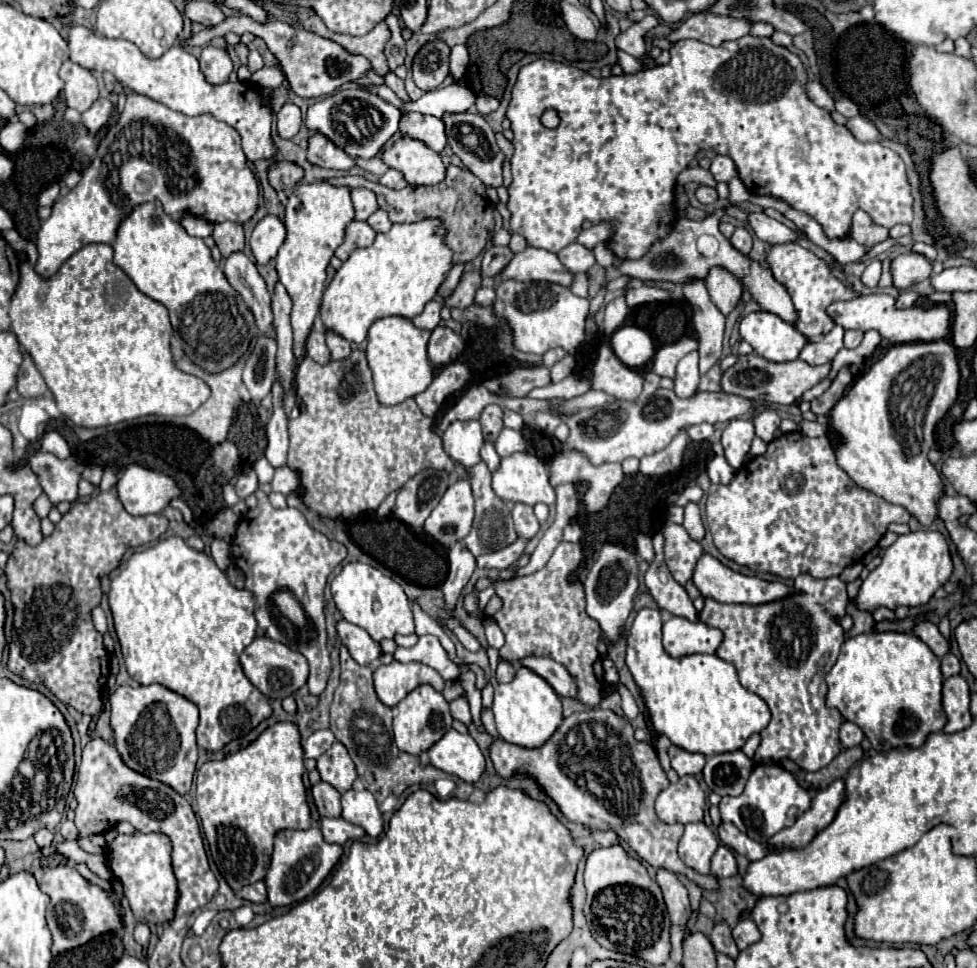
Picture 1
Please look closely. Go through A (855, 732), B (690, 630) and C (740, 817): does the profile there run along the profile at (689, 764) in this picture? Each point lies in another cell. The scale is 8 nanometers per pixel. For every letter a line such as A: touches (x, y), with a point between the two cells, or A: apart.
A: apart
B: apart
C: apart

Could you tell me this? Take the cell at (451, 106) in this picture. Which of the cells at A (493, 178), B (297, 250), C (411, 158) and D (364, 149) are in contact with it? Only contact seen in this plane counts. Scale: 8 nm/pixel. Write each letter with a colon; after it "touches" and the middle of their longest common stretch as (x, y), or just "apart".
A: touches (456, 113)
B: apart
C: apart
D: touches (384, 100)

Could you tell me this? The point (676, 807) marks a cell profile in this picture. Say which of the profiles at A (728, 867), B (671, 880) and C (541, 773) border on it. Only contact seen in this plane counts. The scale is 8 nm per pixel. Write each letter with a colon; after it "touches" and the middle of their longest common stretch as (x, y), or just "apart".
A: apart
B: apart
C: touches (656, 812)

